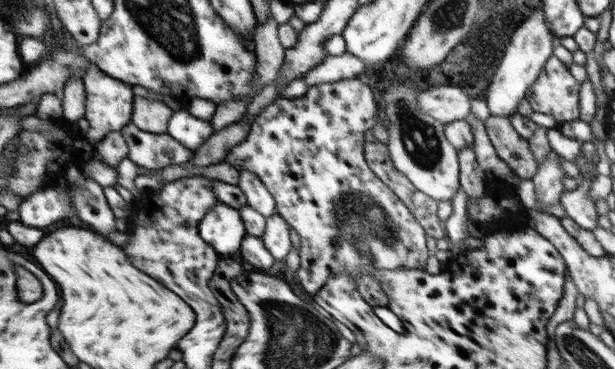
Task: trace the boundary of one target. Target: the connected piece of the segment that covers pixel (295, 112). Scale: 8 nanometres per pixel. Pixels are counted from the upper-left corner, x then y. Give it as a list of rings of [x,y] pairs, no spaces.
[[[359,78],[314,84],[307,87],[303,96],[276,97],[253,117],[245,140],[232,146],[222,158],[237,171],[244,168],[256,174],[273,197],[275,212],[299,235],[299,268],[295,276],[301,288],[313,296],[331,275],[346,270],[361,299],[371,308],[386,306],[388,302],[382,283],[372,270],[423,268],[427,258],[423,228],[363,160],[363,132],[375,124],[377,112],[373,92]]]

